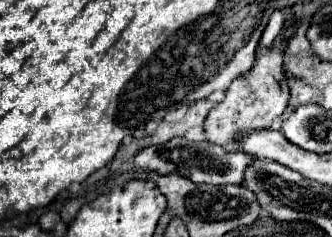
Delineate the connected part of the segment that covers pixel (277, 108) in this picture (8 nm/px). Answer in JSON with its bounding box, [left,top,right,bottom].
[204,26,292,150]

